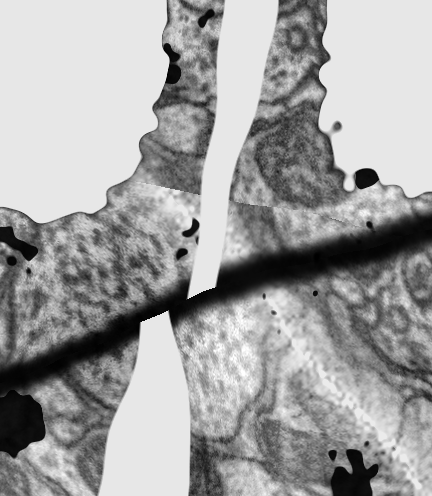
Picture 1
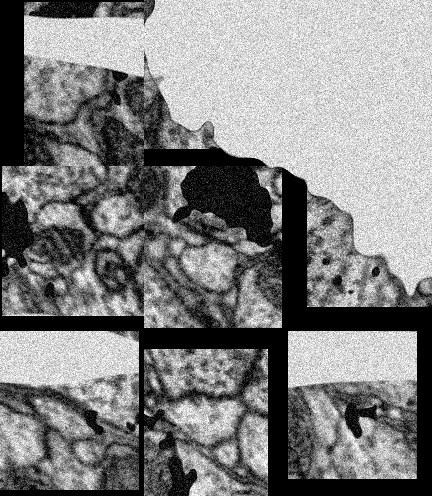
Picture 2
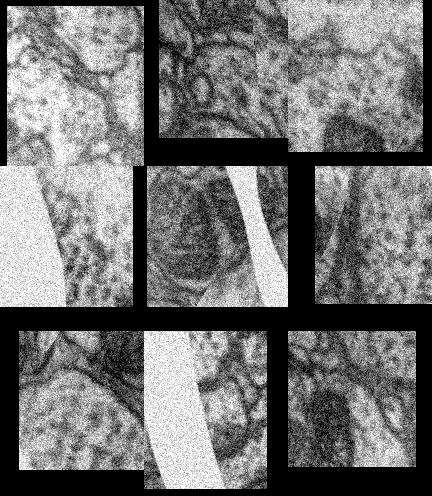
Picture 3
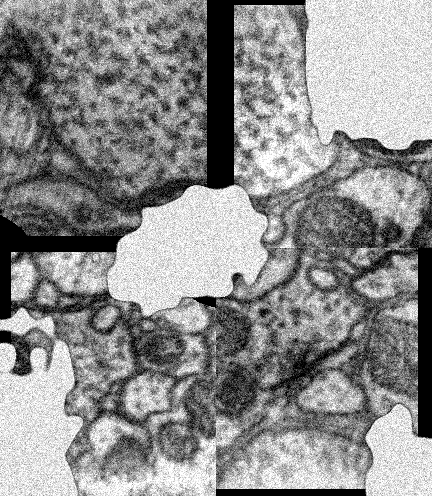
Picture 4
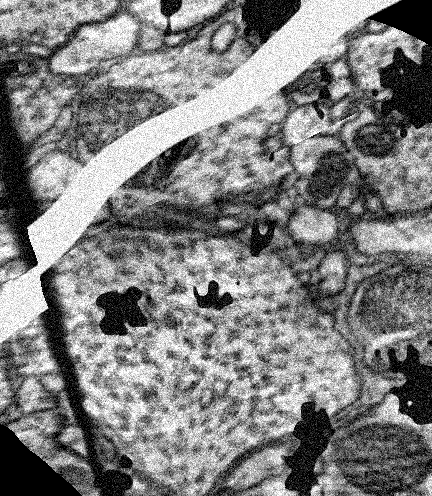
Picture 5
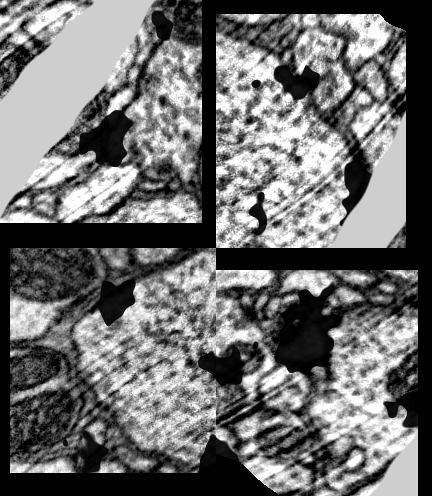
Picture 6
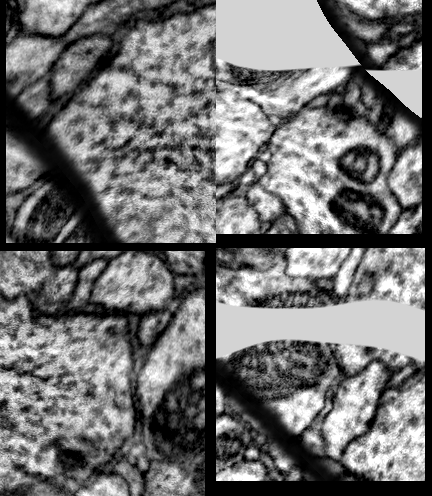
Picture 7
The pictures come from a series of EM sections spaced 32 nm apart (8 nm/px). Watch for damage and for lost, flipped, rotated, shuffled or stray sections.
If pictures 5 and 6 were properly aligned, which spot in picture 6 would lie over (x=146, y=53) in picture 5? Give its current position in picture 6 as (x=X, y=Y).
(x=44, y=189)

